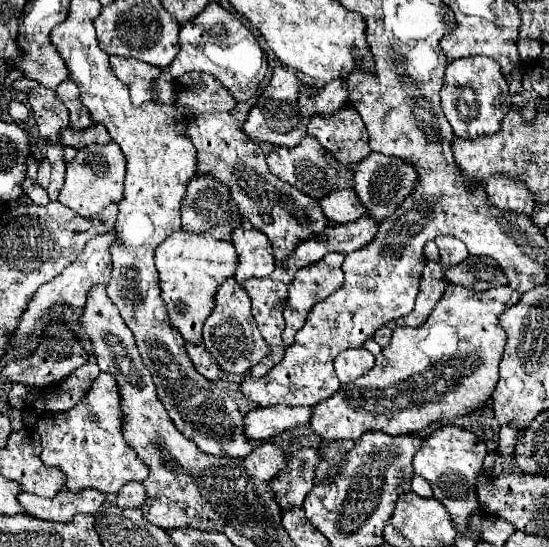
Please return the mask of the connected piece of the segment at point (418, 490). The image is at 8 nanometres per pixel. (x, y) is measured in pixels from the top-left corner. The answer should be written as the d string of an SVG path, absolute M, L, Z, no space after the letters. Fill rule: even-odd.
M415 476L415 478L413 478L413 486L411 486L411 490L413 490L415 494L423 496L423 498L431 498L431 496L433 496L431 486L429 486L429 484L427 484L427 480L425 480L425 478L421 478L421 476Z

